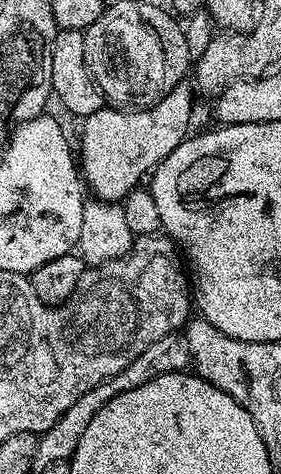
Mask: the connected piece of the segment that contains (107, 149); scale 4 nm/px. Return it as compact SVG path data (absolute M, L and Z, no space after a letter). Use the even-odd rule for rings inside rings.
M180 82L151 107L123 110L103 106L83 119L80 172L82 176L90 176L97 199L106 203L121 201L143 181L143 175L144 178L153 171L164 157L187 139L194 106L192 94L193 87Z

